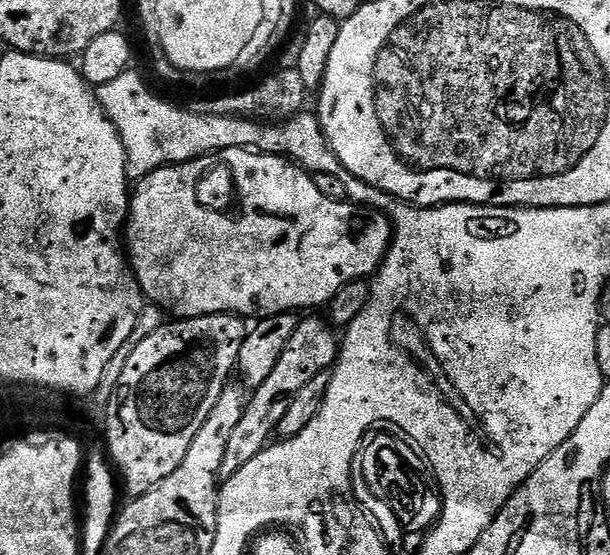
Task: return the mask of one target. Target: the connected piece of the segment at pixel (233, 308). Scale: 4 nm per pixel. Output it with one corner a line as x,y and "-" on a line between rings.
233,147
227,151
215,151
213,155
202,155
198,159
193,159
187,163
173,163
171,167
161,167
152,173
148,173
143,179
137,180
136,186
133,188
130,196
130,213
126,216
126,225
124,228
124,250
128,256
130,270
134,276
138,278
138,283
142,286
142,294
147,300
150,299
158,307
163,307
167,311
167,316
179,319
195,319
196,317
204,317
205,315
240,315
247,321
257,321
259,319
267,319
273,315
289,315
291,313
306,313
309,307
325,308
327,304
333,300
336,292
344,289
344,285
355,283
358,279
369,280
371,276
377,272
382,266
382,262
386,259
386,254
390,251
390,245
394,238
394,228
390,222
390,216
381,212
375,211
372,207
360,207
349,201
334,200
332,197
326,197
313,183
313,174
301,168
297,163
280,155
264,155
253,149
243,149

